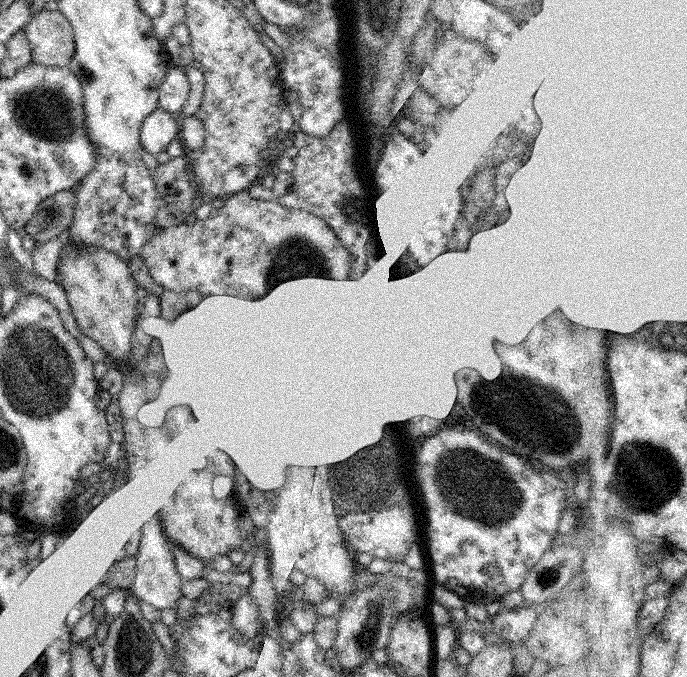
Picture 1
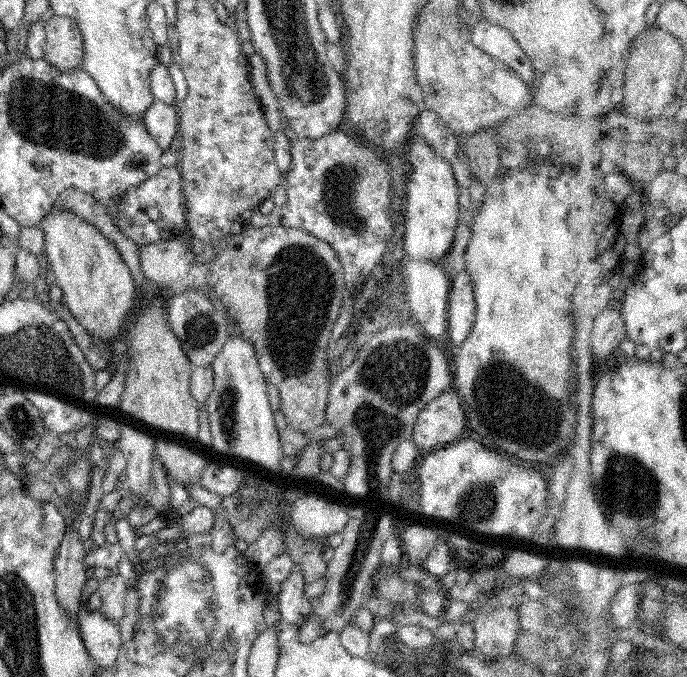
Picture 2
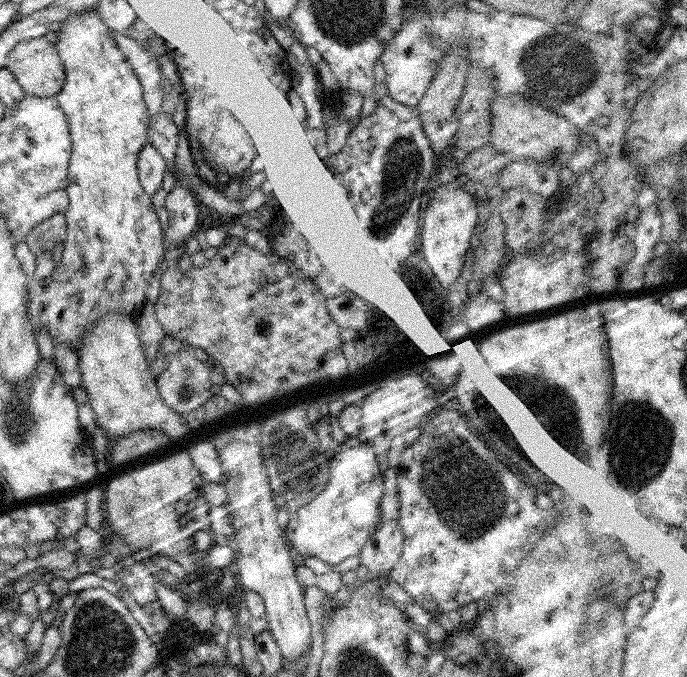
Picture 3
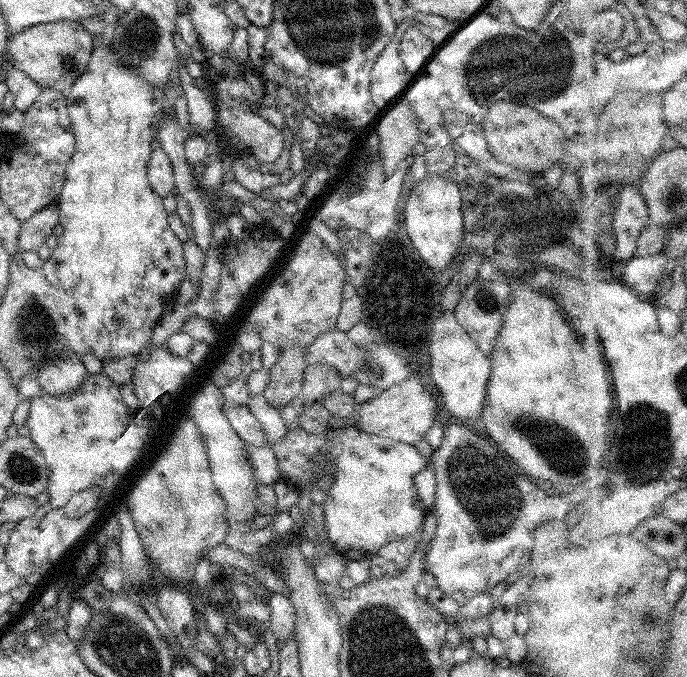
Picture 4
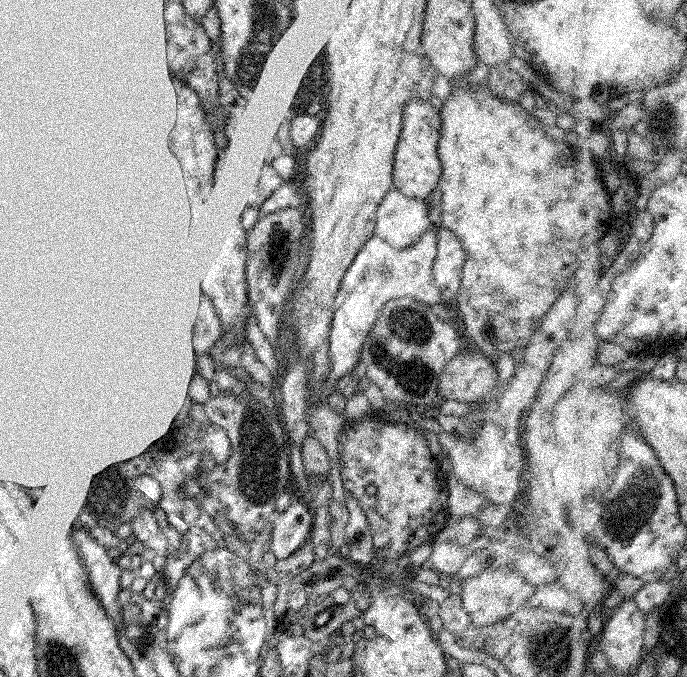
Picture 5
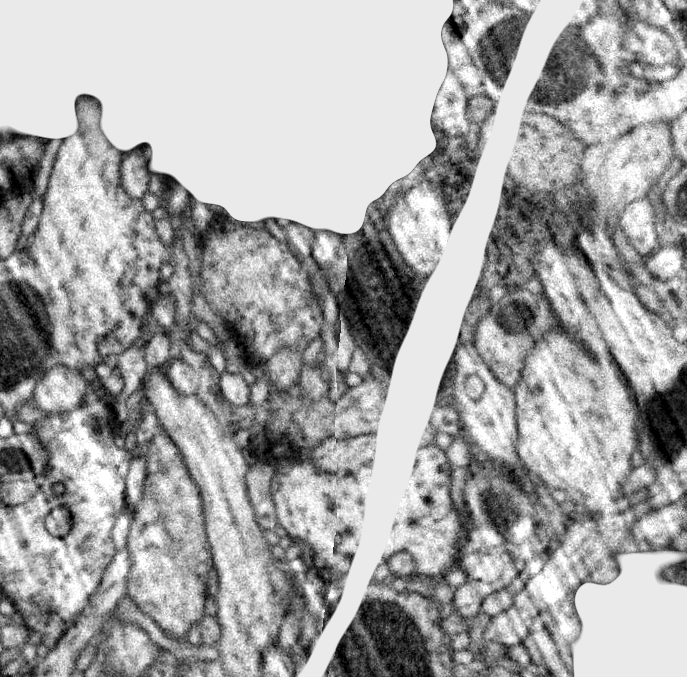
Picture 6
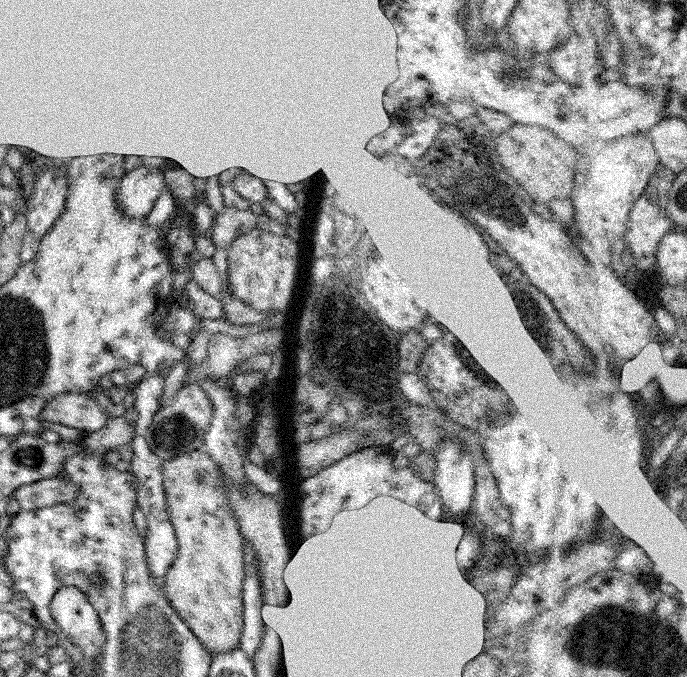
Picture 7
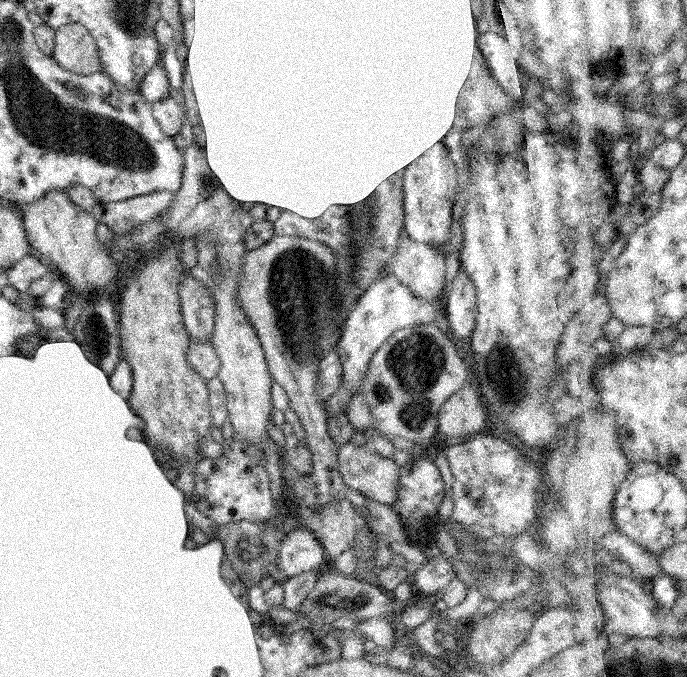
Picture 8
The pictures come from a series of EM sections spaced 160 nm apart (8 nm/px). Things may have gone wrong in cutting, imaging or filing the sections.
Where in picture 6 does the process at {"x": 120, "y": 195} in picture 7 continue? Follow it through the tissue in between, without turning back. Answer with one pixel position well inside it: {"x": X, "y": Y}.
{"x": 135, "y": 170}

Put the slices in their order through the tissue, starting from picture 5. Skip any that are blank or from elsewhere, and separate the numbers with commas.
5, 8, 2, 1, 3, 4, 6, 7

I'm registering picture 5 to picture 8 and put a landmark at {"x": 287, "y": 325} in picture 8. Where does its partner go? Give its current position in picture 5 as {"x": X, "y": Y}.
{"x": 280, "y": 301}

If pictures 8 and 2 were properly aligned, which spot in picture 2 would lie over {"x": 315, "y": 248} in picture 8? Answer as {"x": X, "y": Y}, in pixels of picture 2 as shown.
{"x": 309, "y": 239}

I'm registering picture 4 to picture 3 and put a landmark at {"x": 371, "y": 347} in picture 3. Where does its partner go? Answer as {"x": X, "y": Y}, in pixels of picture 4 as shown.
{"x": 374, "y": 292}

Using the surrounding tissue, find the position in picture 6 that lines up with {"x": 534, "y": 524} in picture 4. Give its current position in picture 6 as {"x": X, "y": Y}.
{"x": 546, "y": 528}

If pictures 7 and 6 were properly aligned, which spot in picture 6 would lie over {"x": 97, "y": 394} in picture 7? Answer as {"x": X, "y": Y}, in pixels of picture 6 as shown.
{"x": 100, "y": 384}

